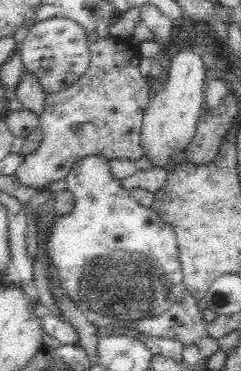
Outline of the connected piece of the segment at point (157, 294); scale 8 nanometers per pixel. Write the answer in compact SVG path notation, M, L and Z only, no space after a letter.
M104 155L77 159L65 181L75 202L69 214L55 220L49 232L47 255L57 270L65 295L76 303L86 319L108 330L114 327L137 329L152 337L175 339L184 346L195 346L194 343L208 337L197 300L183 283L179 248L171 225L160 220L153 208L142 207L132 199L130 190L126 190L110 172L109 159Z

